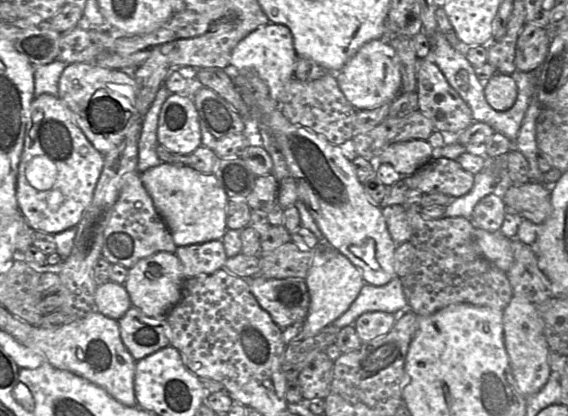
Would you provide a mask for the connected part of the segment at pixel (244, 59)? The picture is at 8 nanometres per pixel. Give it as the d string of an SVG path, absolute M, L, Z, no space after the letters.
M268 23L245 36L231 53L230 65L237 70L253 69L269 88L272 99L279 102L286 83L294 77L297 54L291 31L282 24Z

